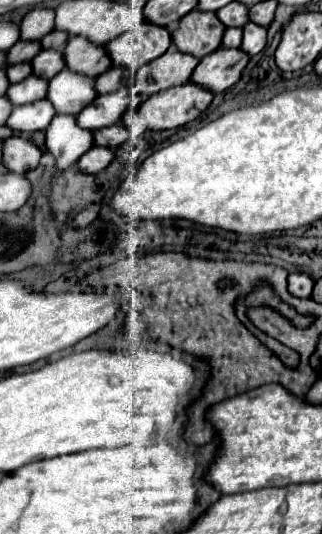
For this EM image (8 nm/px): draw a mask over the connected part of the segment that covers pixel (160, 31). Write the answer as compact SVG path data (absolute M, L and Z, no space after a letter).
M142 23L110 41L106 45L106 53L114 65L138 71L142 65L164 55L170 45L172 37L168 29L152 23Z

